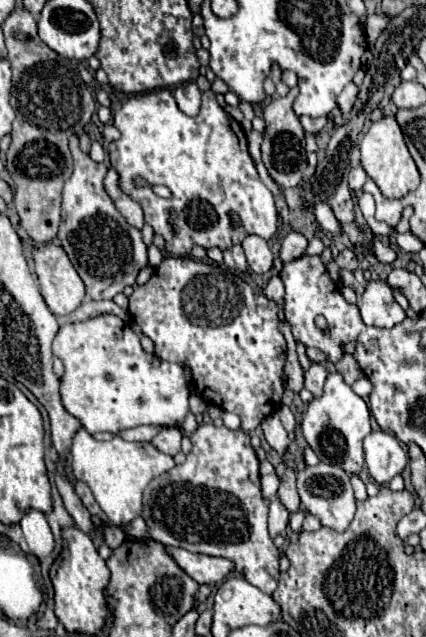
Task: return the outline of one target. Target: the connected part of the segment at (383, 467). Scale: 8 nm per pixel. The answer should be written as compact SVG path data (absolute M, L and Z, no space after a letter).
M382 430L366 436L364 454L368 462L368 474L380 486L386 486L394 476L402 474L408 464L408 454L398 444L396 436Z

